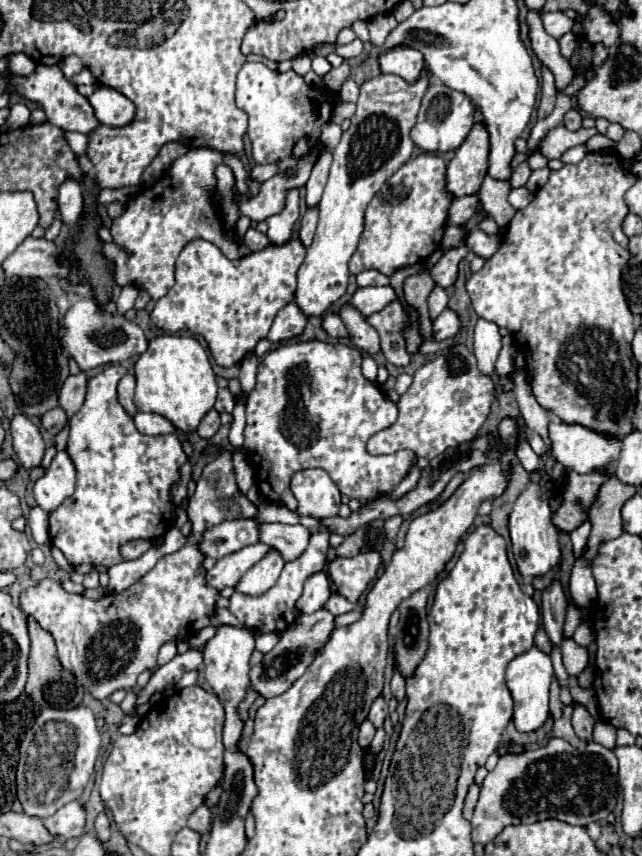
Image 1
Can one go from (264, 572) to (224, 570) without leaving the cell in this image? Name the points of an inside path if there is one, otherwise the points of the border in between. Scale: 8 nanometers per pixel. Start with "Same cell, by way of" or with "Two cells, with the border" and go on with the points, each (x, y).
Two cells, with the border (235, 587), (240, 583), (244, 574), (257, 563), (260, 563), (260, 560), (263, 560), (264, 556), (271, 552), (271, 549)

